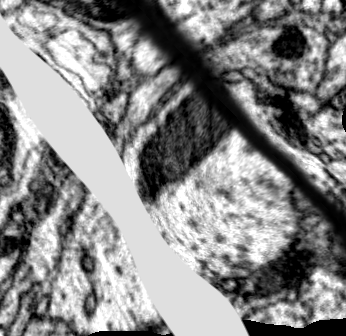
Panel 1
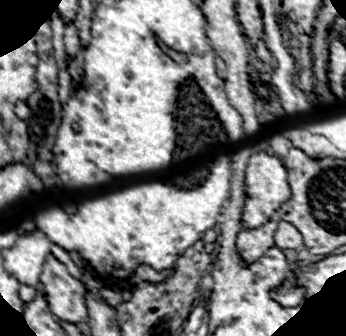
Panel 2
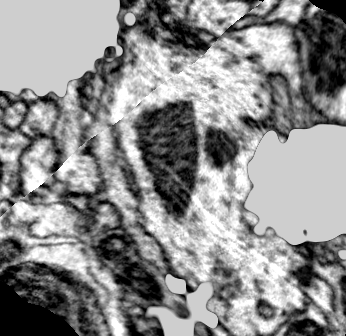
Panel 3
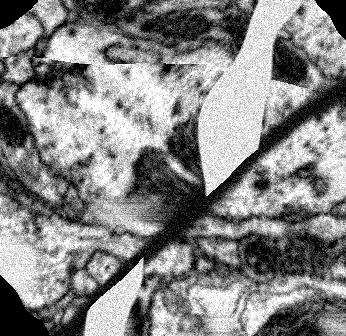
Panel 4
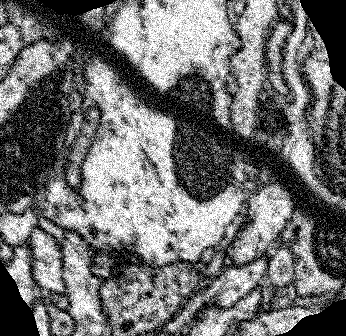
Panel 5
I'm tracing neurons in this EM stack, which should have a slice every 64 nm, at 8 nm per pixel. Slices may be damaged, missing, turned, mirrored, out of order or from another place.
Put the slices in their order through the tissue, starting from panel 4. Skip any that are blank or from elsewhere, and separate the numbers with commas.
4, 3, 1, 2, 5

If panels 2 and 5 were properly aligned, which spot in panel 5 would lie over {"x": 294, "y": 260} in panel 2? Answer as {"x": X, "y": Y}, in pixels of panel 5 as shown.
{"x": 277, "y": 300}

